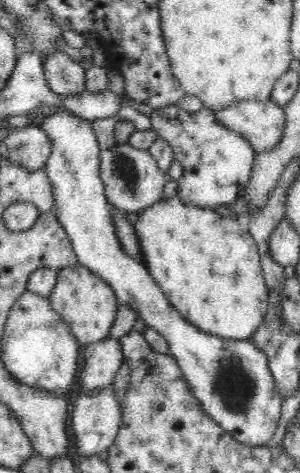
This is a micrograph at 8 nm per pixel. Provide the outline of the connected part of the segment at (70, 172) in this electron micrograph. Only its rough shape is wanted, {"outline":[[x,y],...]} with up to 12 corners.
{"outline":[[40,117],[78,263],[158,331],[209,418],[266,446],[284,401],[249,339],[203,332],[124,253],[92,122]]}

